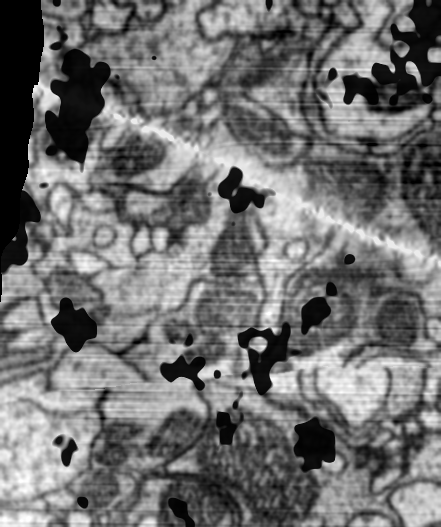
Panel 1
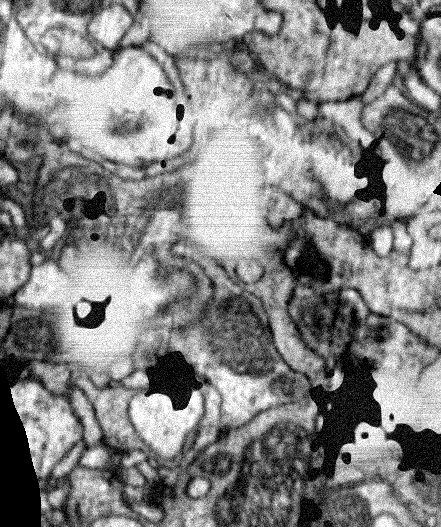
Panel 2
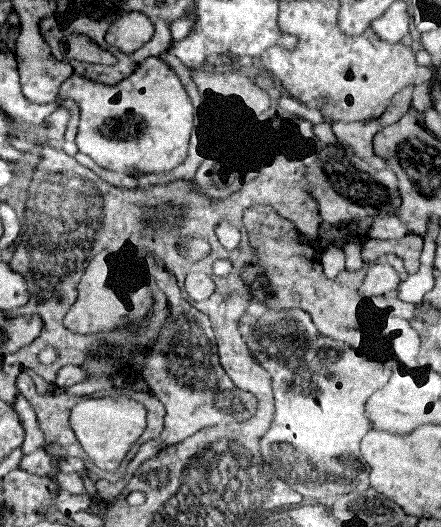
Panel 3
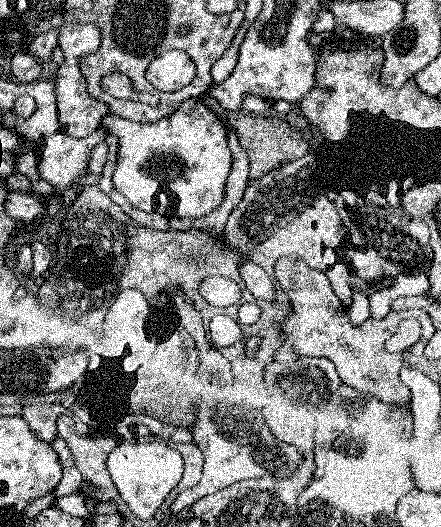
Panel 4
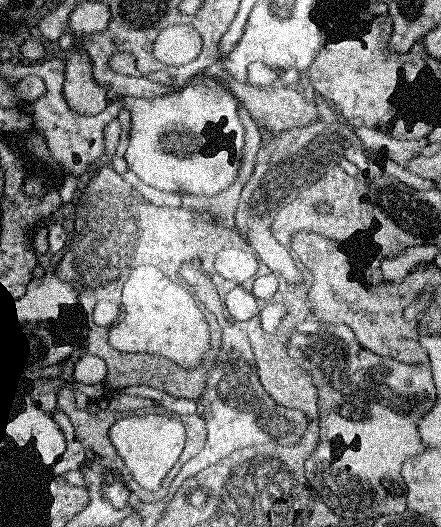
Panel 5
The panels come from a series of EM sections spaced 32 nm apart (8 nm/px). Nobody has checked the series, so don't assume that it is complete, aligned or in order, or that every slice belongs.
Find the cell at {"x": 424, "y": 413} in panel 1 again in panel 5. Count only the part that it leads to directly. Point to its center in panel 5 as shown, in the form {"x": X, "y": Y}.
{"x": 74, "y": 478}

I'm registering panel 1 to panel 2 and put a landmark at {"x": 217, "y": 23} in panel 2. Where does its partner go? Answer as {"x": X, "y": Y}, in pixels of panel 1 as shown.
{"x": 264, "y": 17}

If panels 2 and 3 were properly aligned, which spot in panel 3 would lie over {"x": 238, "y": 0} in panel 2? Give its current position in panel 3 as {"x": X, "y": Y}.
{"x": 258, "y": 17}

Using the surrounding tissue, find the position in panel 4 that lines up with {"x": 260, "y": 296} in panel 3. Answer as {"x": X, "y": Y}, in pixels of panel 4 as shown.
{"x": 284, "y": 344}

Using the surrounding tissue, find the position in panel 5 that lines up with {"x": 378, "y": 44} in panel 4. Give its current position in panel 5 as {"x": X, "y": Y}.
{"x": 383, "y": 11}

